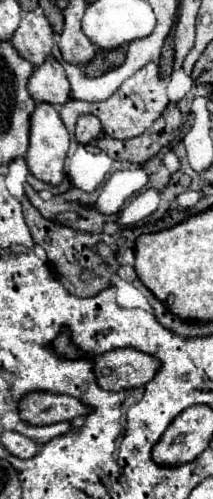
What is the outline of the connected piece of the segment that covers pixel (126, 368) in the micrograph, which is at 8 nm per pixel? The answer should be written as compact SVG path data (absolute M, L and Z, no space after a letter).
M120 348L94 356L94 376L102 390L130 390L150 382L158 370L158 360L134 348Z

